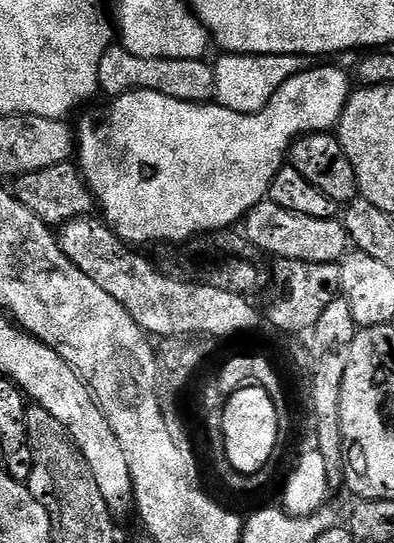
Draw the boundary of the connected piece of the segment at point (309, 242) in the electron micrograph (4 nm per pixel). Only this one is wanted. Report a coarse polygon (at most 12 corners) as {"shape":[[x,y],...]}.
{"shape":[[271,202],[248,211],[242,235],[272,258],[336,264],[350,248],[339,219]]}

